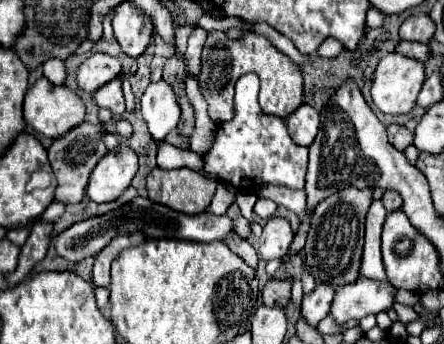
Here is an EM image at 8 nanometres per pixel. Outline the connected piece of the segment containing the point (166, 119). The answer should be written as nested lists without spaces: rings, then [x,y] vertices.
[[[165,78],[151,82],[145,88],[141,96],[141,112],[155,142],[163,142],[167,134],[177,126],[181,110],[173,86],[165,82]]]

